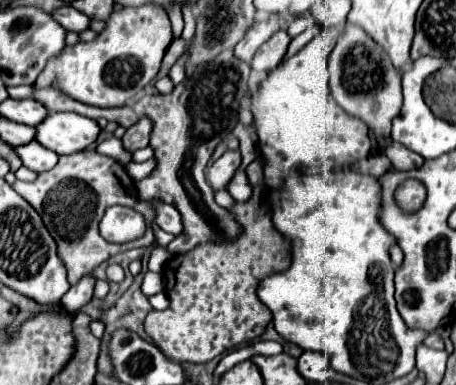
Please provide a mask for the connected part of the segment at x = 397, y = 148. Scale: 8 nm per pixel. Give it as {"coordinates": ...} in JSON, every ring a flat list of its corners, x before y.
{"coordinates":[[391,142,383,150,383,154,389,158,389,162,391,162,391,166,395,170,413,170,413,168,417,168,417,166,423,164,423,158,419,154,407,150,405,146,401,146,397,142]]}

